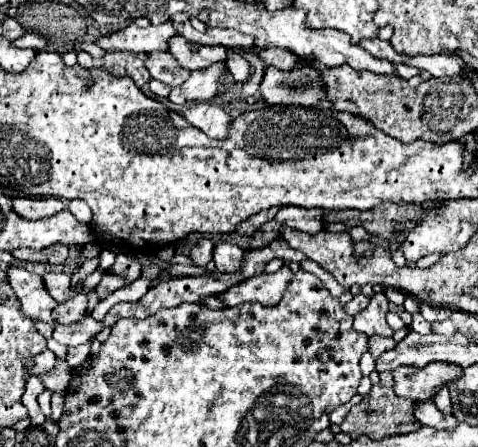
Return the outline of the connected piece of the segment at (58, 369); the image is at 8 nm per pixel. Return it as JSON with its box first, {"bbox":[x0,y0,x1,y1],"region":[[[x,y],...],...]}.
{"bbox":[38,359,72,393],"region":[[[56,359],[56,365],[50,371],[40,373],[38,377],[40,377],[44,389],[48,389],[48,391],[60,391],[62,393],[62,391],[66,391],[68,383],[70,383],[72,369],[70,369],[70,365],[64,359]]]}

